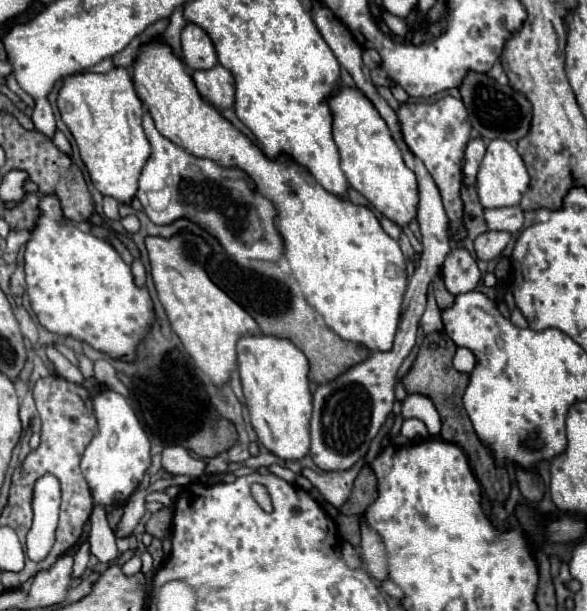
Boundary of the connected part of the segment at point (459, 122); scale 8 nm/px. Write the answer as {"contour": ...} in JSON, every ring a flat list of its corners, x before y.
{"contour":[[444,96,436,102,418,102,418,104,402,104,398,110,398,120,402,124,404,140,408,148,424,162,428,172,432,174,446,208,446,214,450,218,448,232,454,238,464,238,466,230,462,226,462,200,460,200,460,188,462,188,462,158,466,144,470,140,470,122,466,116,466,108,460,98]]}

